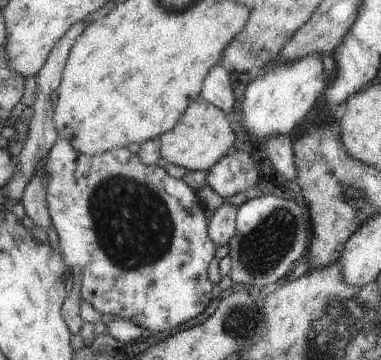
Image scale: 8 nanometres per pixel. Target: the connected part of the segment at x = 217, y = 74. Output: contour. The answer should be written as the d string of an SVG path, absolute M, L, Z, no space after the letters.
M214 65L208 74L205 74L198 97L218 110L231 114L235 100L229 78L229 74L222 67Z

